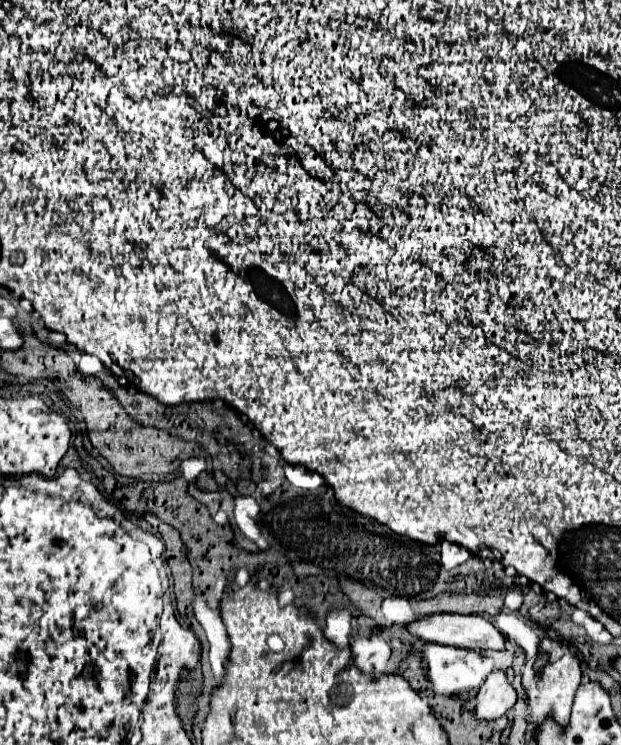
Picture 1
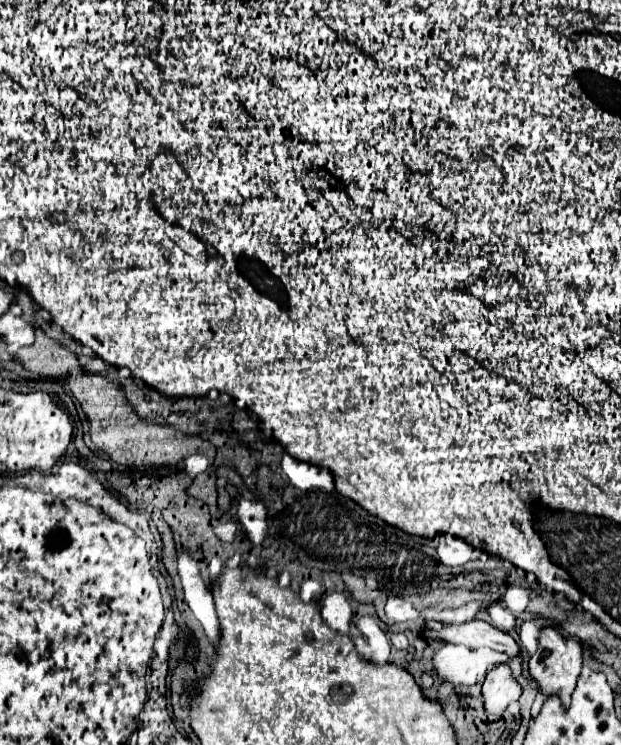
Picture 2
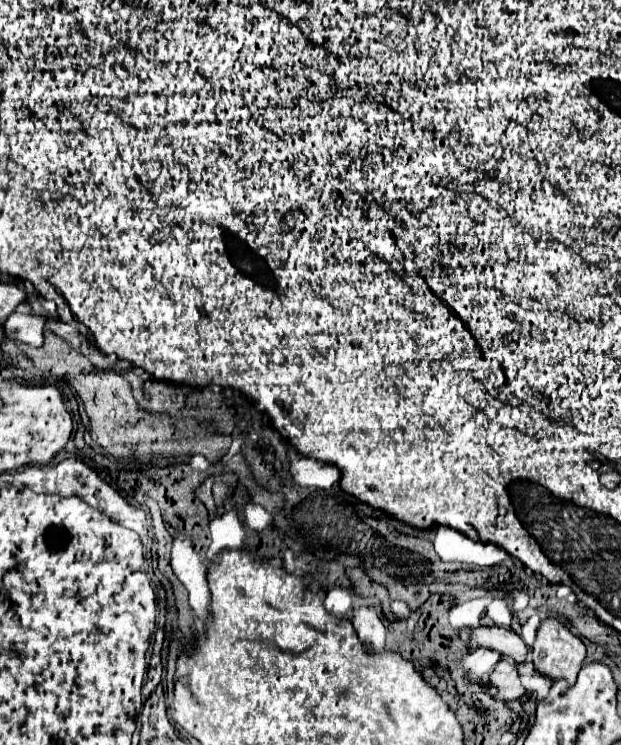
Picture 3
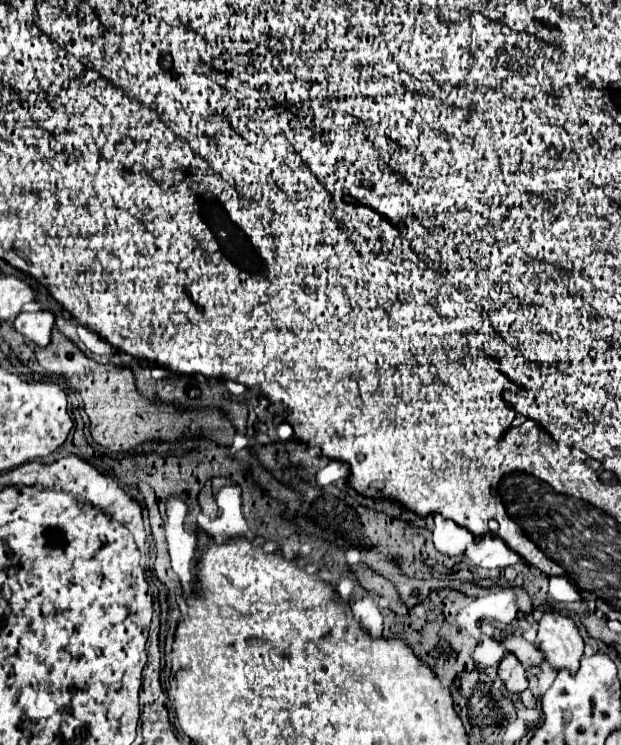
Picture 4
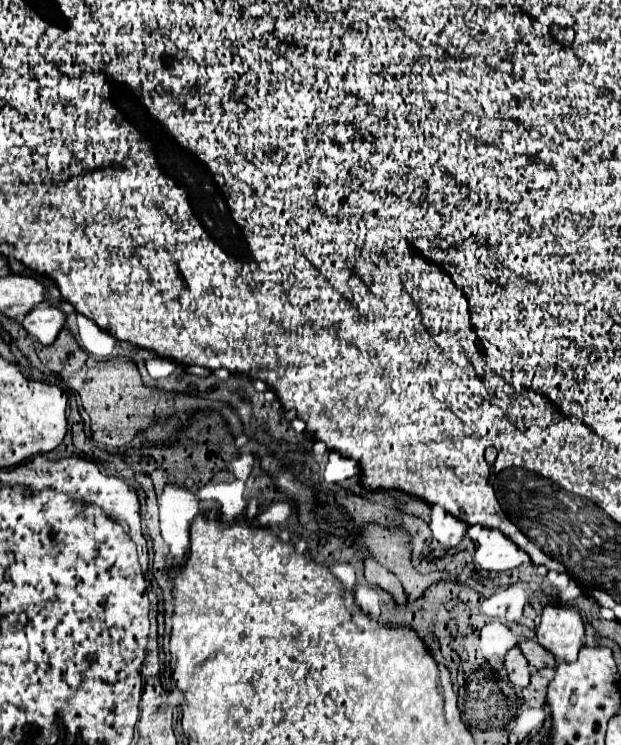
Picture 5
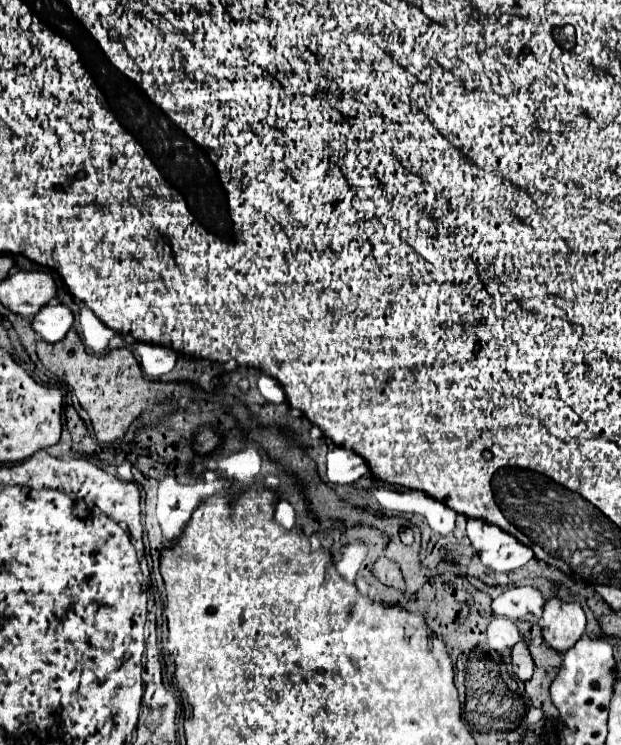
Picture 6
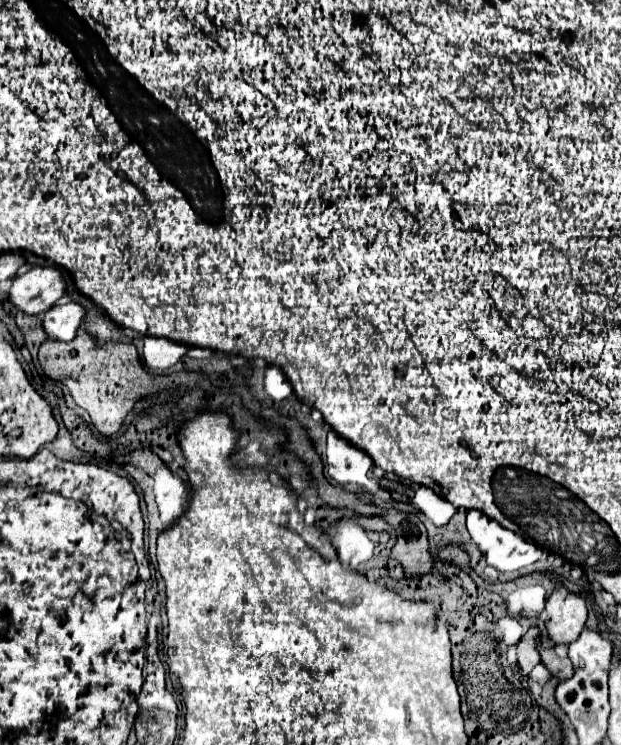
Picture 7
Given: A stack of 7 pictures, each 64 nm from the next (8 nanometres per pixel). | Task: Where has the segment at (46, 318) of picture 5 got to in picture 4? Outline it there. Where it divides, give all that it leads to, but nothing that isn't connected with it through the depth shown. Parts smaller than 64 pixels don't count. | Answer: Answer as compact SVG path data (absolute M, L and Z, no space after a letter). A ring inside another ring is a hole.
M38 310L38 312L20 312L12 320L12 328L22 334L26 340L34 342L36 346L48 346L50 342L50 332L54 326L54 314L48 310Z

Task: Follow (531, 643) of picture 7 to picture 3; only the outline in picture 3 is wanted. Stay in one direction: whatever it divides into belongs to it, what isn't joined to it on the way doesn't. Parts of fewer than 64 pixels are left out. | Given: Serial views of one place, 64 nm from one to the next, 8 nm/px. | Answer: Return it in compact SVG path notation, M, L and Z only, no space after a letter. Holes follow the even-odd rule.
M498 662L494 672L490 674L490 682L492 688L496 688L494 698L502 700L502 702L510 702L510 700L518 700L524 696L524 686L520 684L520 676L516 670L514 662Z

